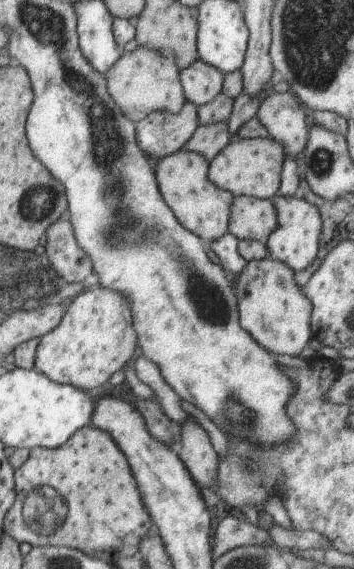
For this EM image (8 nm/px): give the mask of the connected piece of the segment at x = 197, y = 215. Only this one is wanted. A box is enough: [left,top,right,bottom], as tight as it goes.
[157,148,237,243]

